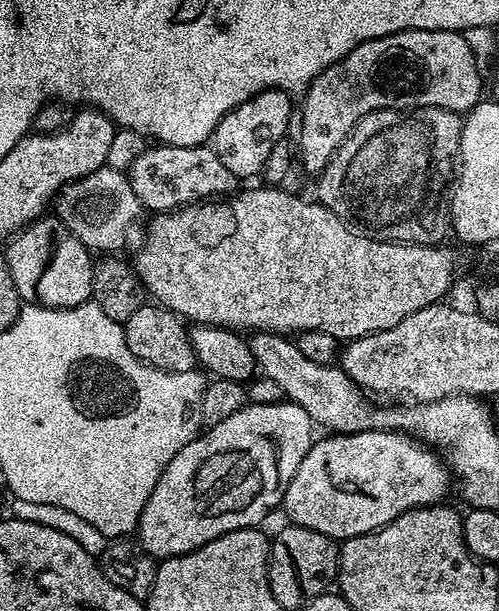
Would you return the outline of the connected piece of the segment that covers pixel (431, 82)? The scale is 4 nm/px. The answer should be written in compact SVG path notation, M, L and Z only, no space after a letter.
M403 30L397 34L390 36L382 36L375 38L369 42L358 44L358 48L354 48L342 60L338 60L333 66L327 66L320 75L308 85L306 93L303 95L304 107L299 107L298 118L300 114L300 150L298 146L298 162L305 166L312 173L312 176L319 175L321 170L326 168L326 164L334 156L334 152L347 138L356 123L360 119L366 117L370 112L375 110L407 110L409 108L419 108L421 106L433 106L434 108L442 108L443 110L452 110L458 115L463 115L465 112L472 109L477 102L481 101L480 94L480 70L481 63L476 61L476 54L470 52L470 44L466 44L463 33L458 30Z

